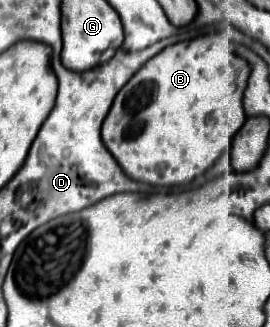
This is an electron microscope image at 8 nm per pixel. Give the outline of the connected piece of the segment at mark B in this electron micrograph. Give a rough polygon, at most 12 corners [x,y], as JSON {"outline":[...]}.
{"outline":[[176,42],[116,94],[102,142],[130,178],[186,184],[244,124],[250,64]]}

